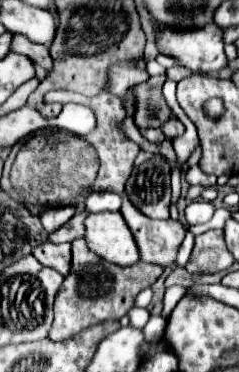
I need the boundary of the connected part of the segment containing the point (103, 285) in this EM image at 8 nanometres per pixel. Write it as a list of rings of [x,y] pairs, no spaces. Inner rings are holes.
[[[83,237],[75,239],[71,271],[65,277],[65,281],[55,297],[55,321],[51,325],[49,339],[65,341],[101,321],[121,319],[133,307],[137,293],[143,291],[145,287],[151,287],[159,279],[161,273],[163,273],[163,267],[149,265],[143,261],[139,261],[131,267],[119,267],[113,263],[107,263],[87,247]]]

